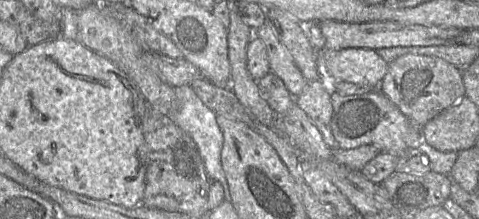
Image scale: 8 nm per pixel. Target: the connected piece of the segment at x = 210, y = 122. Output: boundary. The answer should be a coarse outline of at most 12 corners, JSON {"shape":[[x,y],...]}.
{"shape":[[189,85],[174,87],[168,117],[193,139],[209,180],[230,201],[215,113]]}

